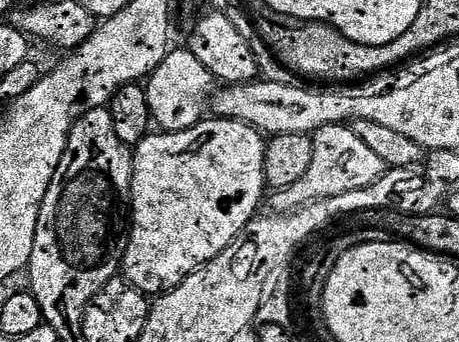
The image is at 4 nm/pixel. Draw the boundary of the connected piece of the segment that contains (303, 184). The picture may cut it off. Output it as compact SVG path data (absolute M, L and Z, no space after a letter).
M347 124L324 125L311 135L310 169L293 185L279 188L265 198L265 208L271 214L288 214L309 203L332 199L342 193L364 188L376 182L389 171L388 163L382 160L364 141L360 134Z

